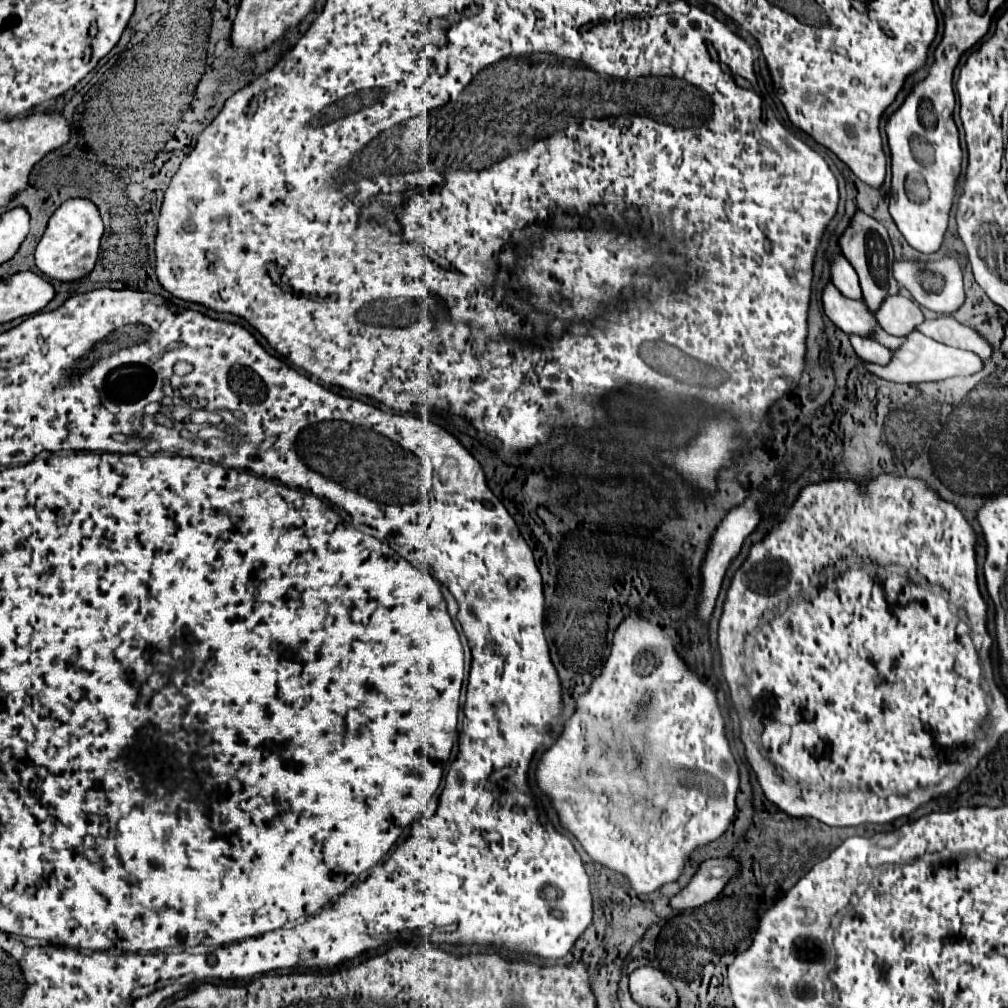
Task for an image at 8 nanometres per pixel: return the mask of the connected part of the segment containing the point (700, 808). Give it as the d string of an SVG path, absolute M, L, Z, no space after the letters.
M634 608L620 622L620 626L614 632L610 656L602 664L600 676L592 682L590 690L576 700L576 710L570 716L570 720L566 722L566 726L562 728L558 740L540 756L540 760L536 764L536 784L550 798L554 810L558 812L562 828L566 828L570 834L574 834L578 838L578 842L588 852L592 862L602 864L604 868L608 868L616 874L622 874L632 892L647 894L667 883L677 881L684 870L688 856L694 852L694 848L706 846L706 844L718 840L728 830L728 826L736 814L736 794L740 788L740 774L738 774L738 764L732 756L730 744L726 740L726 724L724 724L724 718L722 718L722 712L720 712L720 706L716 700L716 692L710 686L706 686L700 680L700 676L678 656L676 648L666 638L662 628L658 628L650 620L642 618L640 612Z

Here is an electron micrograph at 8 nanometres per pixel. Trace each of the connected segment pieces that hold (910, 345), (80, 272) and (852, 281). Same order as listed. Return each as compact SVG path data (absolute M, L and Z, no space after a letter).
M914 330L914 334L908 334L904 346L900 346L892 354L894 354L894 358L892 358L890 366L866 364L866 368L880 378L886 378L886 380L892 380L892 382L910 382L910 384L940 382L940 380L946 380L946 378L952 378L952 376L972 376L972 374L976 374L984 368L984 362L978 354L934 342L934 340L926 338L924 334L920 334L918 330Z
M84 198L66 200L50 218L48 228L36 248L36 266L42 274L58 282L74 282L88 276L98 260L100 238L104 234L98 208Z
M836 256L834 264L832 264L832 284L834 284L846 298L862 300L862 290L860 290L858 274L856 274L854 268L846 262L844 256Z

